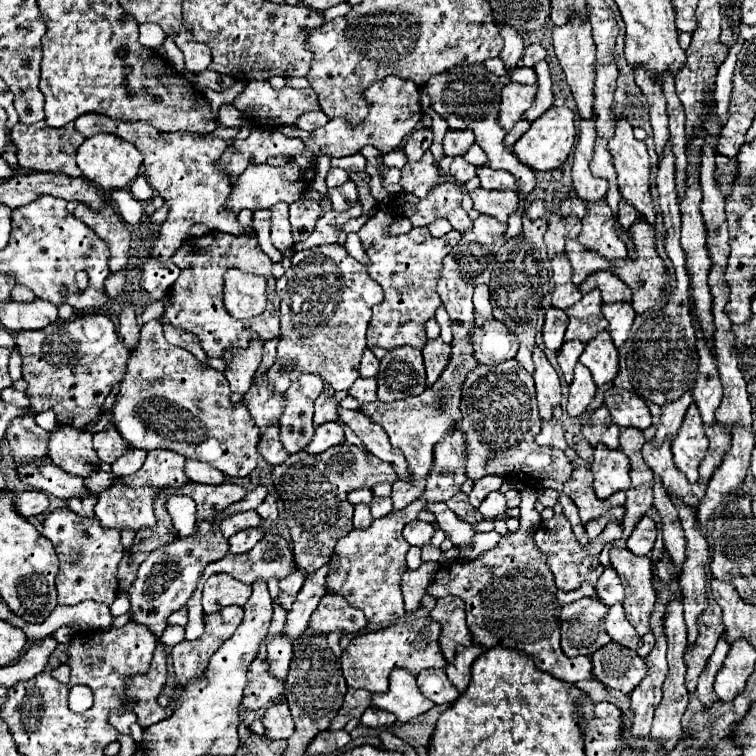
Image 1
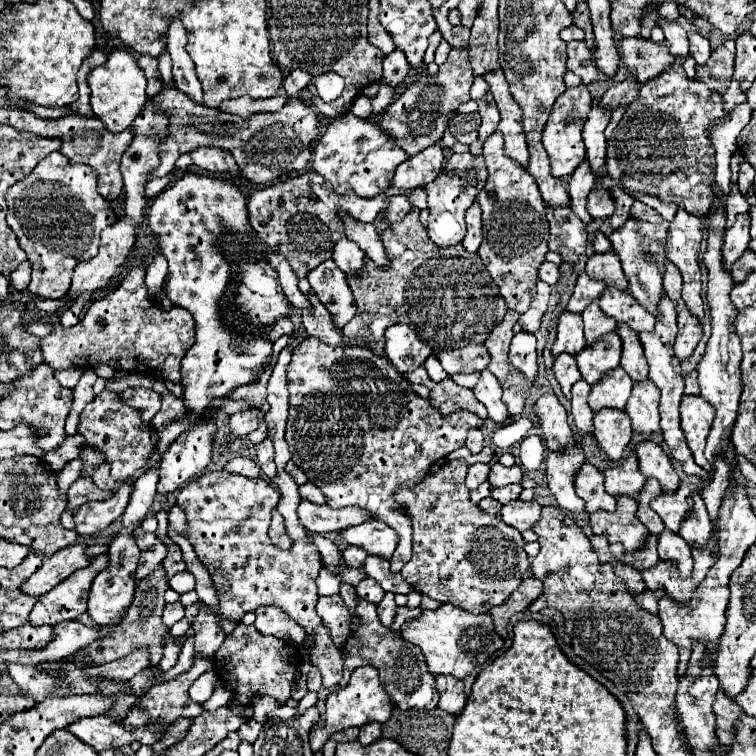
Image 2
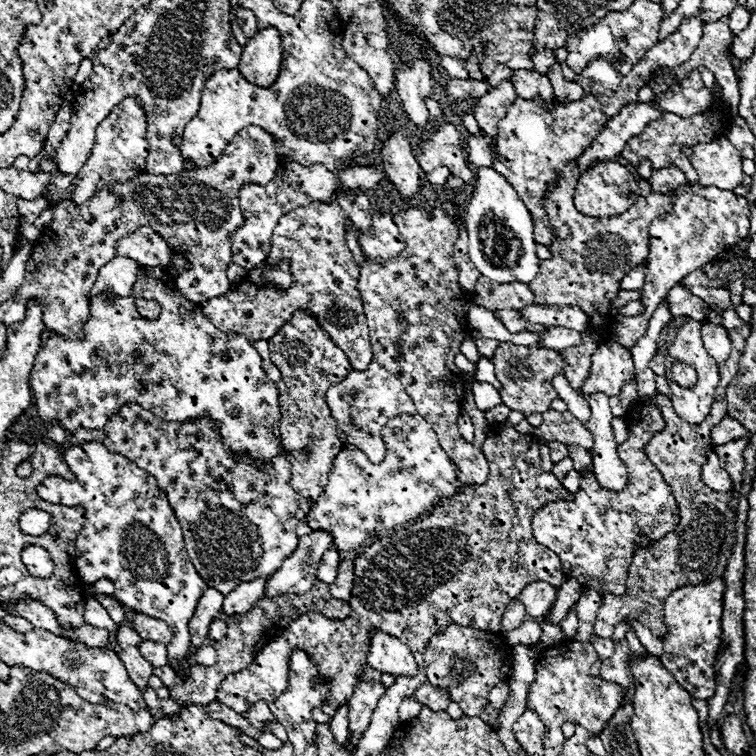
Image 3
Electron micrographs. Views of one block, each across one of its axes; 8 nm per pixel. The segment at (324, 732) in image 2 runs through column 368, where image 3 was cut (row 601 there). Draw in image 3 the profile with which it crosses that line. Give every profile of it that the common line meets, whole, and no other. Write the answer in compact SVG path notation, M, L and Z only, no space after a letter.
M716 578L708 584L698 584L696 588L680 588L680 592L672 592L664 602L666 636L662 638L664 654L660 660L672 676L676 676L676 682L682 684L696 700L710 700L716 688L714 660L722 642L722 592L724 580Z

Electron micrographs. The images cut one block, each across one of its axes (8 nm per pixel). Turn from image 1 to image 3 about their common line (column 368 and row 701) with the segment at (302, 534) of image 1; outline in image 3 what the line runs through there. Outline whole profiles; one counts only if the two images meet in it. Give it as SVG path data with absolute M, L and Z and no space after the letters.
M458 624L446 632L432 636L424 650L426 678L436 688L448 688L452 702L456 702L466 716L480 716L486 706L486 696L494 684L508 680L512 668L510 646L504 644L502 634L476 632L474 628L460 628Z

